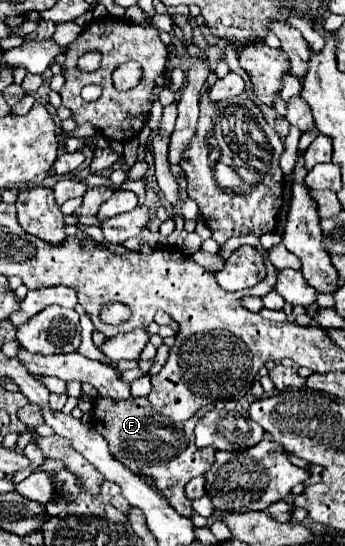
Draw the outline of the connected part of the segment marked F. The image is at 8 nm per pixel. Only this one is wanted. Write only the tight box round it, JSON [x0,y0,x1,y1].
[91,398,215,518]

